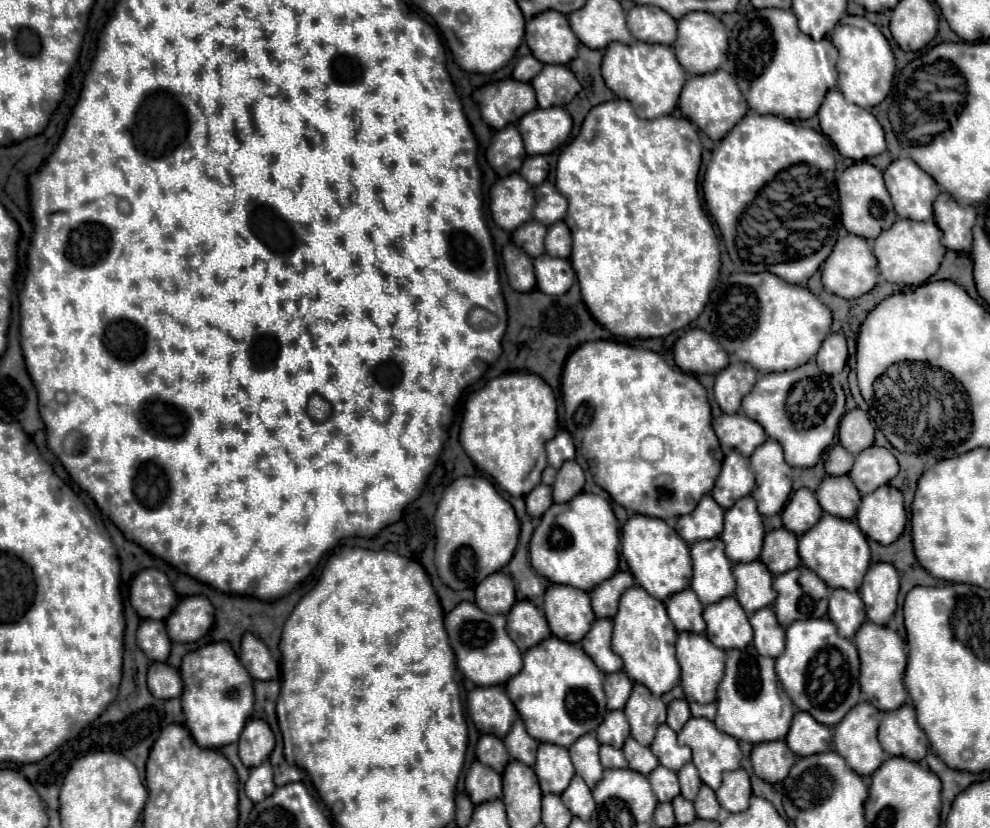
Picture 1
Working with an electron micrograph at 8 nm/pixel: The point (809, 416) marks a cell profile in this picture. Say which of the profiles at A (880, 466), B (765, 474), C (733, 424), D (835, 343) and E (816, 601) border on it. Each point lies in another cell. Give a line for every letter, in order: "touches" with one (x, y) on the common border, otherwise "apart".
A: apart
B: touches (782, 452)
C: touches (755, 421)
D: touches (822, 370)
E: apart

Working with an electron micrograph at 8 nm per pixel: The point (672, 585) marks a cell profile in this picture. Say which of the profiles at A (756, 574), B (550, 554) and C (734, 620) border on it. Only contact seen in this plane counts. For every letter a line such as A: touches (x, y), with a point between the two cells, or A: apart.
A: apart
B: touches (620, 541)
C: apart

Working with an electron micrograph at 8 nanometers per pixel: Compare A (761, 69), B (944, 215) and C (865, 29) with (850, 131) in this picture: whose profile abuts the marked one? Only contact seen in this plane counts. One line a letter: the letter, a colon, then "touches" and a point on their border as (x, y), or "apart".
A: touches (823, 99)
B: apart
C: touches (851, 102)

